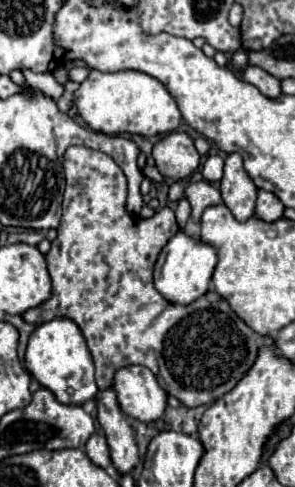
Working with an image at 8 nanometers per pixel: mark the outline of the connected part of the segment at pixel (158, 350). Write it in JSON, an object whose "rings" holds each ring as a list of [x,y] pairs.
{"rings":[[[68,147],[66,149],[66,155],[64,155],[64,177],[66,177],[66,191],[64,191],[64,201],[62,201],[62,221],[60,221],[60,227],[58,227],[58,237],[52,241],[52,249],[48,251],[46,255],[46,263],[48,263],[48,273],[50,273],[50,279],[52,279],[52,295],[48,301],[44,301],[42,305],[26,311],[22,317],[28,321],[28,323],[34,323],[34,325],[40,325],[40,323],[46,323],[54,317],[68,317],[72,319],[80,329],[82,329],[82,335],[88,343],[88,349],[94,357],[94,365],[96,365],[96,383],[100,389],[106,389],[112,381],[114,381],[114,373],[126,365],[144,365],[148,367],[158,383],[164,387],[164,391],[172,397],[176,397],[182,405],[186,407],[200,407],[200,405],[210,405],[214,403],[216,399],[224,397],[230,389],[234,389],[234,385],[252,369],[254,361],[258,359],[258,351],[260,351],[260,335],[254,333],[232,309],[230,305],[226,305],[226,299],[224,297],[218,297],[218,293],[214,291],[208,291],[206,295],[202,295],[200,299],[196,299],[194,303],[190,305],[178,305],[178,303],[170,303],[166,301],[154,287],[154,281],[152,281],[152,271],[154,271],[154,263],[158,259],[158,253],[162,251],[162,247],[168,243],[170,237],[174,237],[180,227],[176,223],[176,215],[170,207],[164,207],[160,211],[156,211],[154,217],[150,219],[140,219],[140,217],[132,217],[128,215],[126,211],[126,175],[122,173],[122,169],[102,151],[92,151],[90,147]]]}

